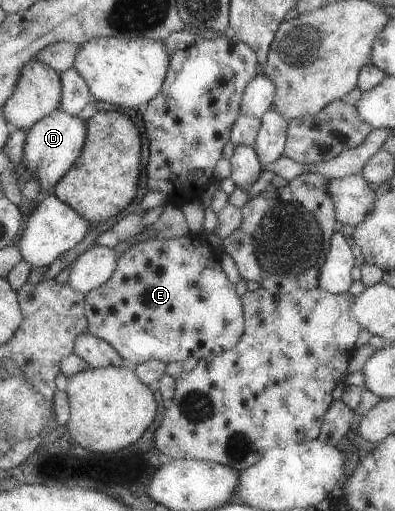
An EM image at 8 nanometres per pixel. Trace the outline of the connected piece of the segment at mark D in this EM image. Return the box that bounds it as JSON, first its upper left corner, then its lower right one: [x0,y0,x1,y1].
[21,109,88,197]

